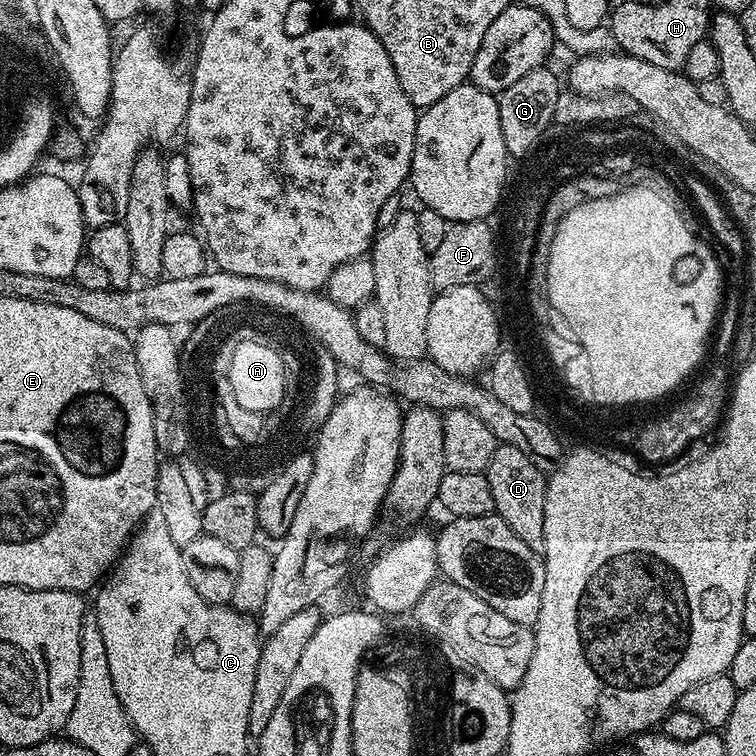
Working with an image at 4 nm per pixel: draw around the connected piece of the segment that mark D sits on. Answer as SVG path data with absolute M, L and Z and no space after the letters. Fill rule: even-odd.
M501 443L494 450L486 469L490 494L494 494L494 512L508 523L510 530L540 550L544 547L544 507L546 506L546 476L540 473L539 463L527 451Z

